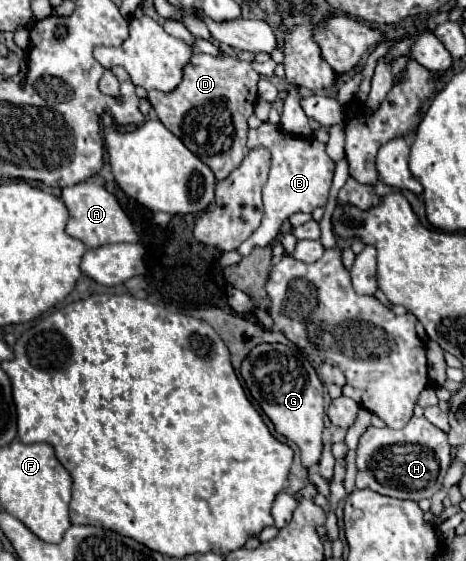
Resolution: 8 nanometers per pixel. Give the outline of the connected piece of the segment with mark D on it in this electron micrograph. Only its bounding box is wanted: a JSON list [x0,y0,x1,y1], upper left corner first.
[148,53,260,179]

